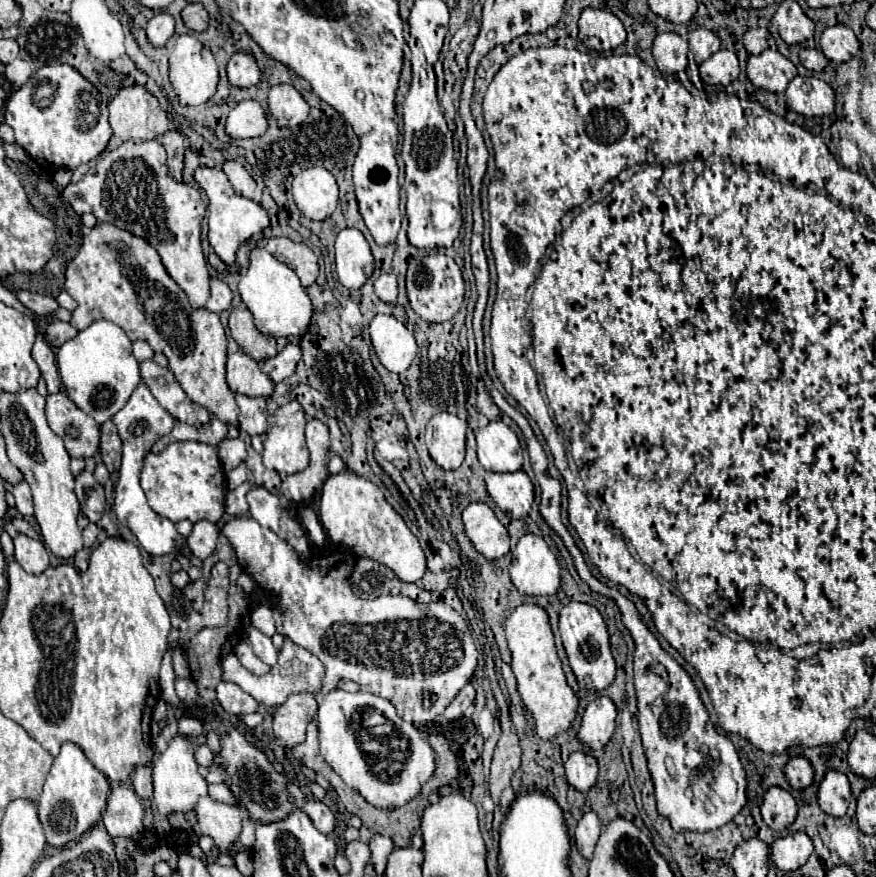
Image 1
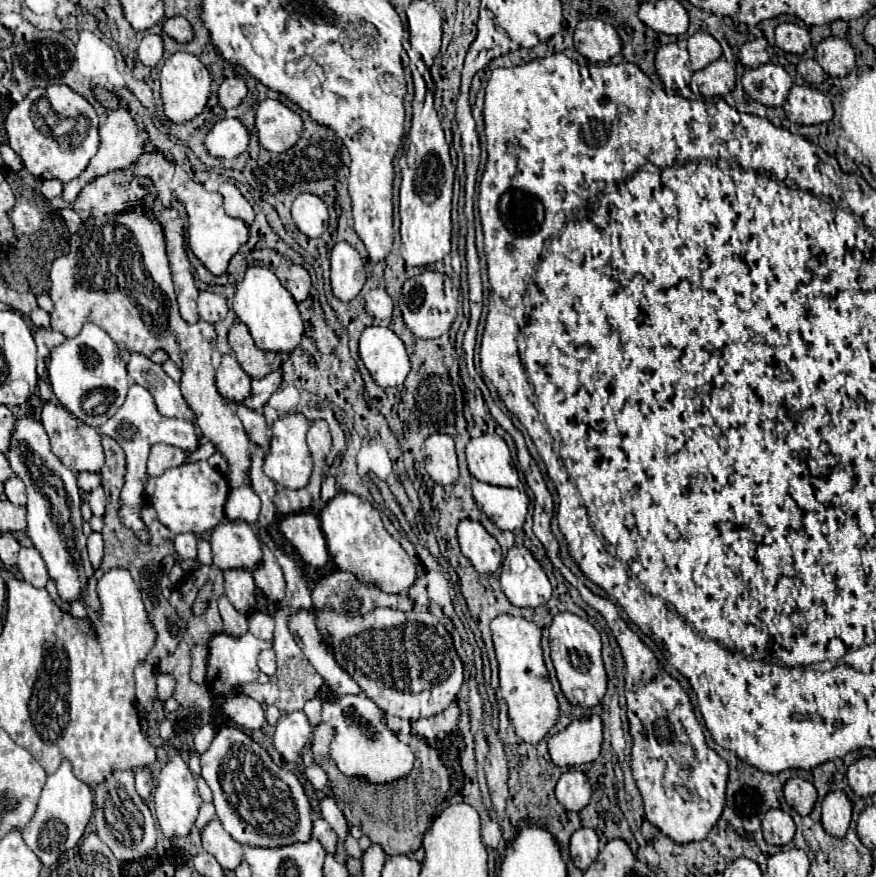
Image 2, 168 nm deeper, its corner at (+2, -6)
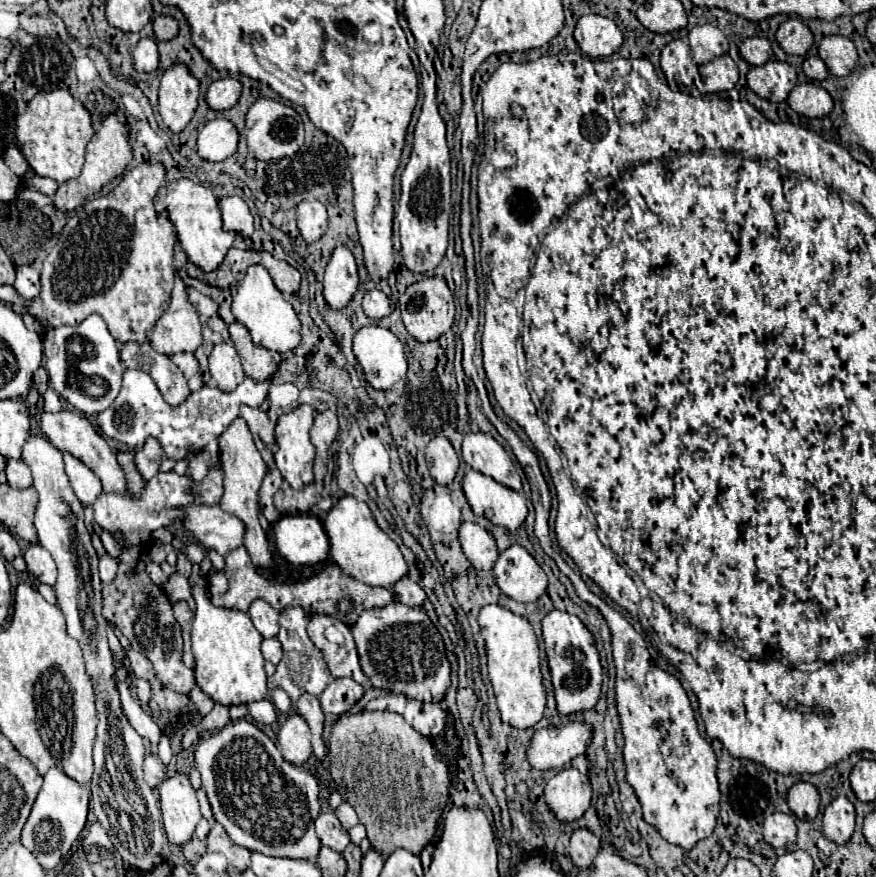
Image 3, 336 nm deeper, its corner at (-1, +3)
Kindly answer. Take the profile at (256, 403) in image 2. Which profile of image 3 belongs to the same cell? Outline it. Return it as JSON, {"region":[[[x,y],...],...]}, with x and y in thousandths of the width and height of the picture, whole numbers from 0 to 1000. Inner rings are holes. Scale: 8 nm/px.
{"region":[[[144,421],[139,430],[139,444],[132,457],[110,475],[110,482],[121,498],[144,505],[153,514],[164,510],[167,498],[178,498],[187,512],[187,521],[205,526],[215,519],[217,512],[231,512],[237,510],[240,505],[247,505],[247,501],[272,475],[274,462],[297,464],[306,450],[306,441],[308,441],[306,434],[292,437],[288,432],[279,432],[263,448],[251,446],[249,441],[233,439],[231,444],[219,446],[210,460],[196,464],[187,457],[185,448],[180,446],[178,437],[169,425],[160,421]]]}

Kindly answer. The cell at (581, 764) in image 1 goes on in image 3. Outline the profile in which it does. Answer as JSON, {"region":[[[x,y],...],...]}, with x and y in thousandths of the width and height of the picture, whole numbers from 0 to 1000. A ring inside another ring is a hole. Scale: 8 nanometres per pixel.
{"region":[[[651,875],[632,884],[621,897],[621,911],[637,936],[662,934],[674,920],[676,897],[669,884]]]}

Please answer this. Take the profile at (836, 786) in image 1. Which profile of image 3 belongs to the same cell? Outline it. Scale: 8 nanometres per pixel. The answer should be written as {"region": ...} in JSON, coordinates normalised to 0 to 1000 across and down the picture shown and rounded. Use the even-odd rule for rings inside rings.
{"region":[[[963,906],[954,909],[941,925],[938,936],[941,952],[957,964],[968,961],[975,950],[975,932],[977,932],[975,918]]]}

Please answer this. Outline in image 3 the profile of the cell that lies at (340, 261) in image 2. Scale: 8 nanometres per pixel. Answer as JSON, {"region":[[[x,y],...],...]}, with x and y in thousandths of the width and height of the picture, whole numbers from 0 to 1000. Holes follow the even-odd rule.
{"region":[[[388,279],[381,284],[377,300],[370,309],[370,341],[377,352],[390,352],[395,350],[406,330],[409,330],[409,304],[404,298],[404,291],[397,282]]]}

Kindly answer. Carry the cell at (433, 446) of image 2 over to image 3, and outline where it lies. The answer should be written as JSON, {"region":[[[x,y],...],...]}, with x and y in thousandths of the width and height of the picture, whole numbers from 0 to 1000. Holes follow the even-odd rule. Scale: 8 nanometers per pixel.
{"region":[[[498,498],[486,510],[486,528],[491,544],[502,553],[514,553],[523,537],[523,519],[511,501]]]}

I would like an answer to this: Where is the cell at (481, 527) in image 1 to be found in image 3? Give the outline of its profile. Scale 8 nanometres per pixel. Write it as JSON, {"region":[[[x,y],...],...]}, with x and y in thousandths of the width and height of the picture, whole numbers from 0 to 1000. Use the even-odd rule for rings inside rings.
{"region":[[[527,596],[525,621],[534,640],[550,651],[559,651],[568,637],[568,626],[564,612],[543,596]]]}

